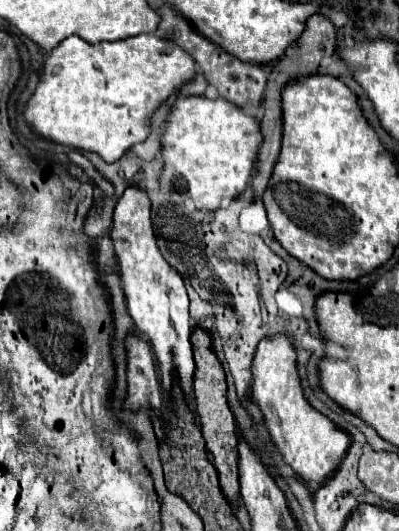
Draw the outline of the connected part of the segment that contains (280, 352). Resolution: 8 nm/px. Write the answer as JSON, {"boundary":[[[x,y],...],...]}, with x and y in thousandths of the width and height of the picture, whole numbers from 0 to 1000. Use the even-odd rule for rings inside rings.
{"boundary":[[[684,629],[659,637],[644,652],[634,678],[634,753],[664,780],[669,806],[684,832],[694,836],[709,866],[764,904],[764,908],[815,908],[855,874],[875,847],[875,817],[830,795],[815,780],[794,776],[759,742],[749,701],[744,701],[744,663],[729,633]]]}

